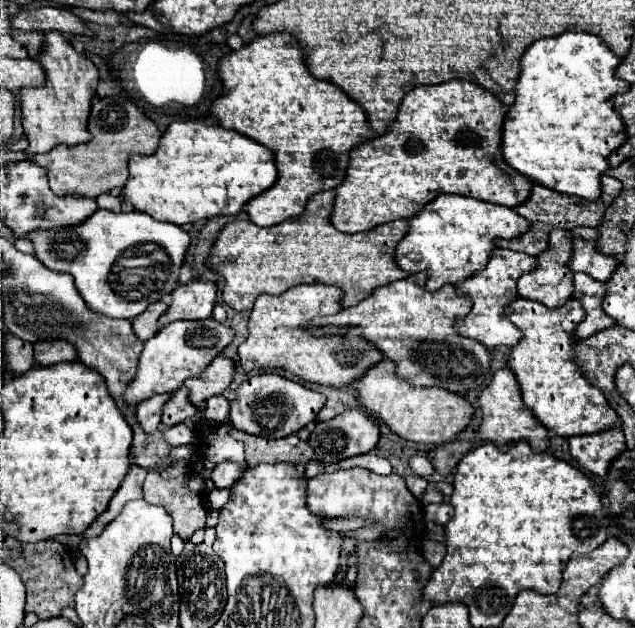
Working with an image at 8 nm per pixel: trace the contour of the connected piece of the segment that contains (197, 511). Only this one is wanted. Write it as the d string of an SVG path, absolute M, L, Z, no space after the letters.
M148 473L146 475L146 481L144 481L144 499L148 503L154 503L154 505L160 505L164 507L173 519L174 533L186 543L194 531L202 529L204 523L206 523L206 507L202 505L202 497L194 491L188 491L186 485L184 485L184 479L178 477L178 479L160 479L160 473Z

